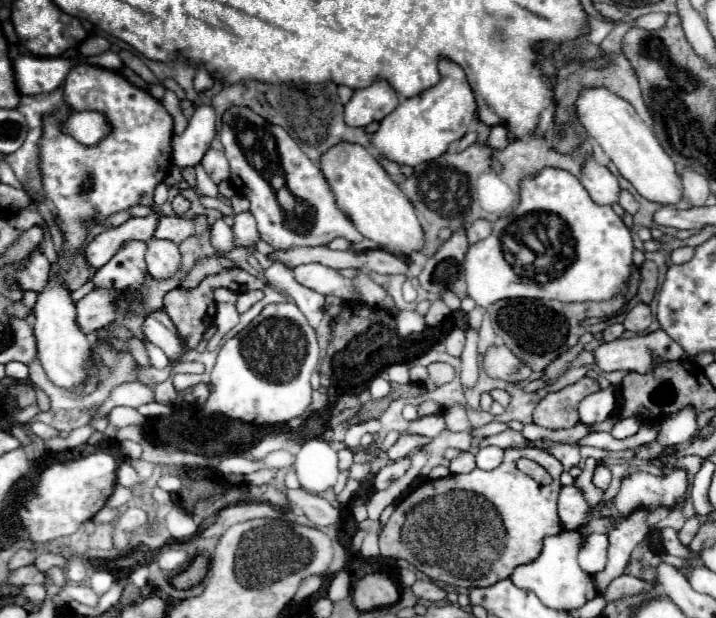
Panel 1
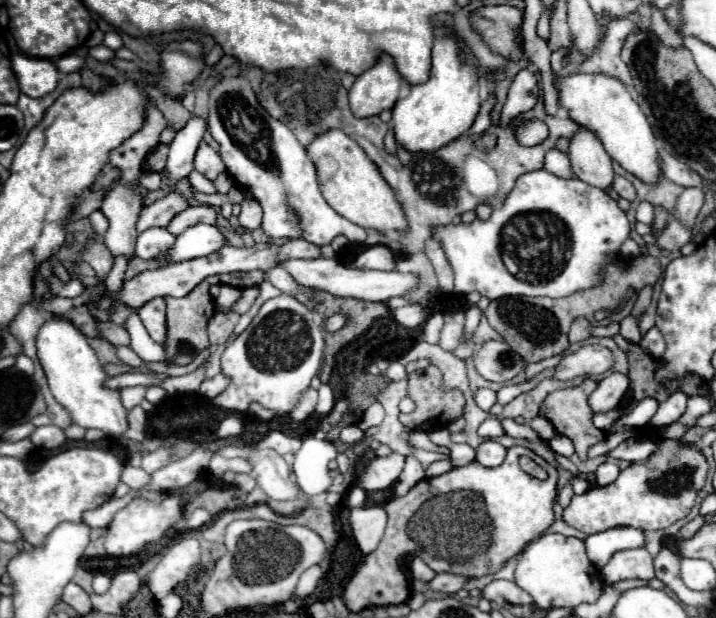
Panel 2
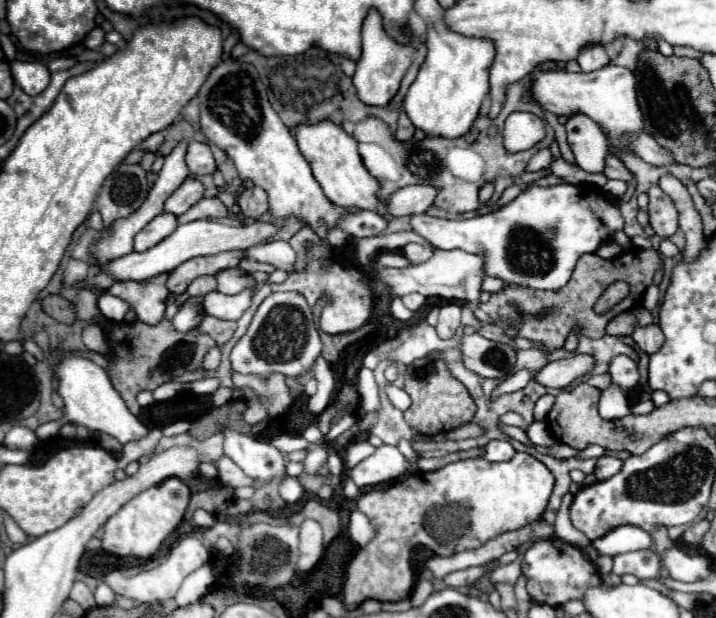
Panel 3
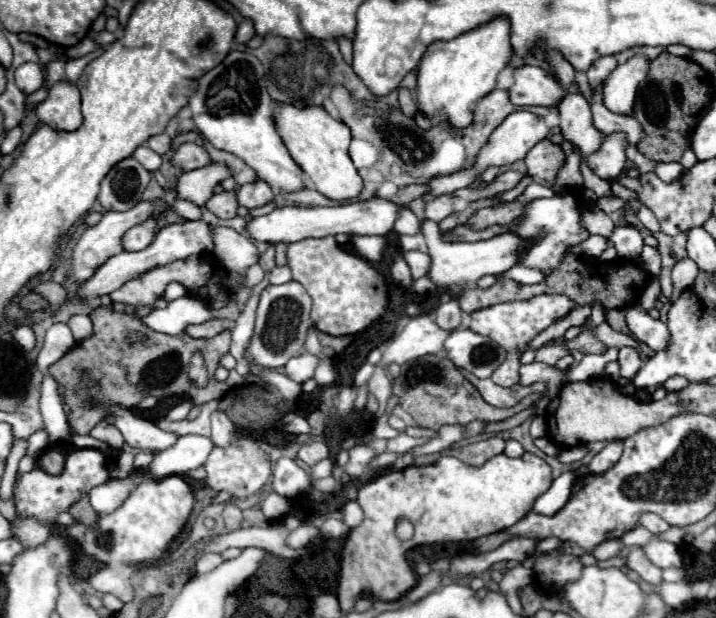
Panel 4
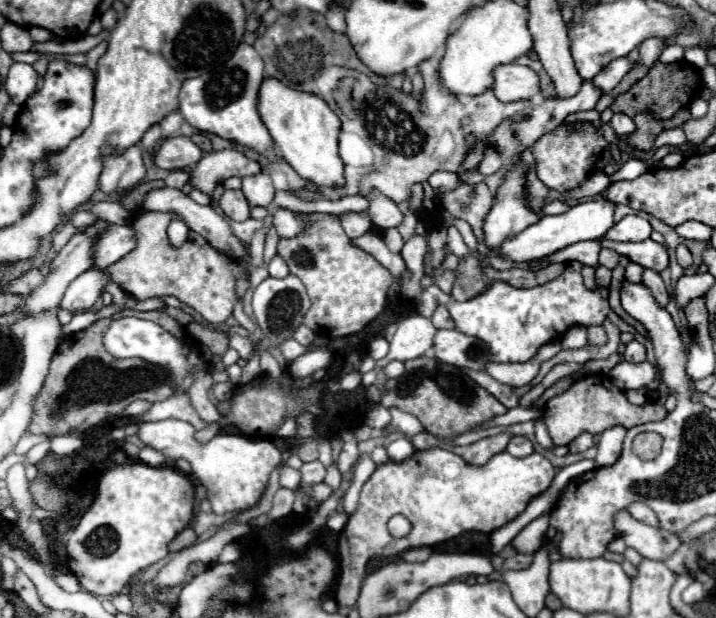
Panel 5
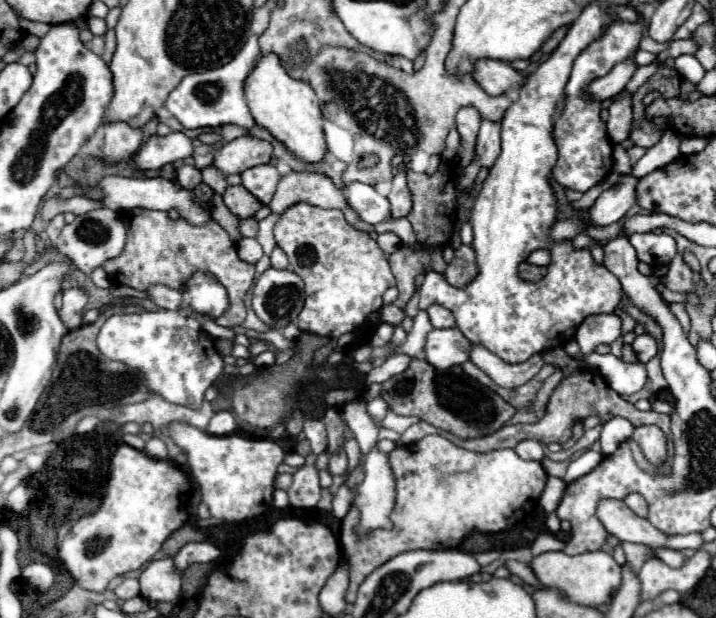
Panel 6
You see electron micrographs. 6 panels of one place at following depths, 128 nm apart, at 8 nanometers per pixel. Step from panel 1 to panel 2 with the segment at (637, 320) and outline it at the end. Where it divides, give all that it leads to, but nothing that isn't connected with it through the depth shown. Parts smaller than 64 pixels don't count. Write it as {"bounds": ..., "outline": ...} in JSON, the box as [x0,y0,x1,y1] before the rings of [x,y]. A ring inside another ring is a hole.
{"bounds":[632,286,654,316],"outline":[[[646,286],[646,288],[638,294],[638,300],[636,300],[636,304],[634,304],[632,314],[642,316],[642,314],[646,312],[646,308],[648,308],[648,304],[650,304],[650,298],[652,298],[652,292],[654,292],[654,286]]]}

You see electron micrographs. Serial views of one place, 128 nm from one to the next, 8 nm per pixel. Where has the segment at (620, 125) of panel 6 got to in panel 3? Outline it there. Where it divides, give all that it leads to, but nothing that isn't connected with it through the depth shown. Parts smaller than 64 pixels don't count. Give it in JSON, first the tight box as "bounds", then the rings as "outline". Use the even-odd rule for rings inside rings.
{"bounds":[604,154,632,182],"outline":[[[608,154],[608,158],[606,158],[604,176],[606,176],[606,178],[618,178],[618,180],[626,180],[626,182],[630,182],[630,178],[632,178],[630,170],[628,170],[628,168],[622,164],[622,160],[620,160],[618,156],[612,156],[612,154]]]}

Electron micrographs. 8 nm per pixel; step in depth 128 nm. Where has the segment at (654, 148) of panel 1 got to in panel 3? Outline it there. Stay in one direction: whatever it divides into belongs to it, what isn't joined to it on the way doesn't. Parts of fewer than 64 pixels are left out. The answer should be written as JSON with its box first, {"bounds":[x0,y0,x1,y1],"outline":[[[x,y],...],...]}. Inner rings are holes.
{"bounds":[532,66,644,150],"outline":[[[606,66],[596,72],[580,72],[570,74],[564,70],[554,72],[536,72],[532,78],[532,100],[542,108],[556,116],[572,116],[572,112],[584,112],[586,116],[592,116],[604,132],[608,134],[608,140],[624,150],[630,150],[628,136],[630,132],[640,132],[644,126],[644,120],[640,116],[640,106],[636,100],[636,78],[634,72],[624,66]]]}

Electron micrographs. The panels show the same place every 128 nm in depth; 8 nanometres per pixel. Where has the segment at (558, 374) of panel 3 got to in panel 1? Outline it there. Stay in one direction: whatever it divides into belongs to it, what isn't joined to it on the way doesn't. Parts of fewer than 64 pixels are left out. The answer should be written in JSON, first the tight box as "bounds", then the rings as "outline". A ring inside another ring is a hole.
{"bounds":[594,330,686,372],"outline":[[[656,330],[646,336],[634,336],[634,338],[618,338],[614,342],[602,342],[594,352],[594,364],[602,372],[614,372],[614,370],[626,370],[626,372],[650,372],[660,360],[682,360],[686,358],[684,348],[674,342],[664,330]]]}

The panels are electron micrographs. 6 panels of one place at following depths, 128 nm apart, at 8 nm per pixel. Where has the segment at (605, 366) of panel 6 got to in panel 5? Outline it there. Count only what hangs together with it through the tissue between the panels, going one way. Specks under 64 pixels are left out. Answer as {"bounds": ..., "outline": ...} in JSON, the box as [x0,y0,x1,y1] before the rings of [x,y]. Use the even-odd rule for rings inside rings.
{"bounds":[560,326,658,390],"outline":[[[574,326],[574,328],[570,328],[570,330],[562,336],[562,340],[560,340],[562,348],[564,348],[564,350],[584,348],[586,340],[582,340],[582,338],[580,338],[580,332],[584,332],[584,330],[586,330],[586,328],[582,328],[582,326]],[[620,362],[610,370],[612,384],[620,390],[638,390],[646,384],[650,384],[658,374],[658,368],[654,368],[650,362],[632,364],[632,362]]]}

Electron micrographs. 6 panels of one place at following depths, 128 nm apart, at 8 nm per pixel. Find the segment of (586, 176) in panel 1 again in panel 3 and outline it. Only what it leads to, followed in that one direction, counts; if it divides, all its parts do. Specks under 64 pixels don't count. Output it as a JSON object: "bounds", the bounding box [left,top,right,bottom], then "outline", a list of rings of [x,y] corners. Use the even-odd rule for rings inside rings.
{"bounds":[564,112,608,172],"outline":[[[582,112],[572,114],[564,128],[578,166],[586,172],[602,172],[608,156],[608,140],[604,130]]]}

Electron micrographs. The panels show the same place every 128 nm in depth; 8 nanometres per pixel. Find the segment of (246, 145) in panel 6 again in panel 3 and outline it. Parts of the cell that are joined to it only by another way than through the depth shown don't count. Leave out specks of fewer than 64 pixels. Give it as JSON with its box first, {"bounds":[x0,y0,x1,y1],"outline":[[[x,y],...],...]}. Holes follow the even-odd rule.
{"bounds":[164,176,204,216],"outline":[[[188,176],[188,178],[182,182],[182,186],[166,200],[164,212],[172,212],[172,214],[180,216],[180,214],[184,214],[186,210],[190,210],[190,208],[202,198],[202,194],[204,194],[204,184],[202,184],[198,178]]]}

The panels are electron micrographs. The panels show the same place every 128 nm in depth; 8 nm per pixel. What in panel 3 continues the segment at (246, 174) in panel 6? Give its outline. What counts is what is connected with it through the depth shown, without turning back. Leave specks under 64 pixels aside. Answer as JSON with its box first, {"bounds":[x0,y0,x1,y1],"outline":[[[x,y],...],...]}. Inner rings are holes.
{"bounds":[238,188,268,220],"outline":[[[246,188],[238,198],[238,206],[248,220],[258,220],[268,210],[268,196],[262,188]]]}

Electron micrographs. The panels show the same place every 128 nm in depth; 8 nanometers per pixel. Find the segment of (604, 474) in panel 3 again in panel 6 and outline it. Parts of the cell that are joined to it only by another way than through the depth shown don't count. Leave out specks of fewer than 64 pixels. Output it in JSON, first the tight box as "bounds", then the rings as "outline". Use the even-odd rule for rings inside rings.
{"bounds":[600,416,634,456],"outline":[[[620,416],[610,418],[604,426],[602,426],[602,434],[600,434],[600,444],[602,444],[602,454],[608,456],[612,454],[628,436],[632,436],[634,426]]]}

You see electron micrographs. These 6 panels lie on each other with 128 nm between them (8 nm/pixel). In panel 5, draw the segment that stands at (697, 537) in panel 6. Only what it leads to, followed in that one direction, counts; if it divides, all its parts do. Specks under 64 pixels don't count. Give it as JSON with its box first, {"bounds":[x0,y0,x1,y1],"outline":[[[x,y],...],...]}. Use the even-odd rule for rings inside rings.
{"bounds":[614,510,680,560],"outline":[[[628,510],[616,512],[614,528],[626,546],[638,550],[644,558],[650,560],[666,560],[680,548],[680,538],[676,534],[634,520]]]}

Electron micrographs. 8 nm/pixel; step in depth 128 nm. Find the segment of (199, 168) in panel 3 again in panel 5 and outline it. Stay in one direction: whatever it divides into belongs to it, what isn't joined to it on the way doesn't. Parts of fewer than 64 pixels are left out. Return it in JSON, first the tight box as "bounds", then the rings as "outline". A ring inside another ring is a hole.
{"bounds":[154,136,202,170],"outline":[[[186,136],[166,138],[154,150],[154,164],[164,170],[184,170],[194,168],[202,158],[202,150]]]}

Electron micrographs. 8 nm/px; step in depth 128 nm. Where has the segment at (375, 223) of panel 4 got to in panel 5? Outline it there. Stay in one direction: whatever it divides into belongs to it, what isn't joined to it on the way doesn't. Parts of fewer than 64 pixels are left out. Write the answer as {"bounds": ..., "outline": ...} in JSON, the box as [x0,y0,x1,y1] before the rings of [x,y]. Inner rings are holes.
{"bounds":[274,210,304,238],"outline":[[[278,210],[274,216],[274,226],[276,226],[280,238],[298,236],[304,230],[302,216],[298,212],[290,212],[290,210]]]}

